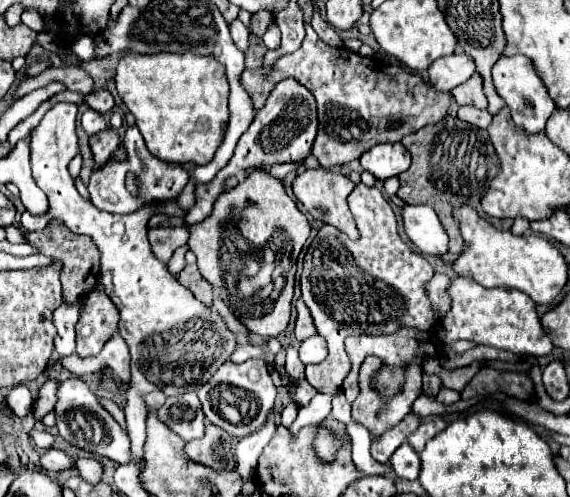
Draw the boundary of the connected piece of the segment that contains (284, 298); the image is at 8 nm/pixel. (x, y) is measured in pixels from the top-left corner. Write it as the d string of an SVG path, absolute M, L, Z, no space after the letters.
M287 273L285 275L285 287L279 295L277 293L277 301L273 303L273 309L267 311L265 315L261 317L251 317L247 319L243 317L239 319L251 333L257 333L257 335L263 335L263 337L277 337L281 335L287 325L289 325L289 317L291 317L291 299L293 299L293 273Z

